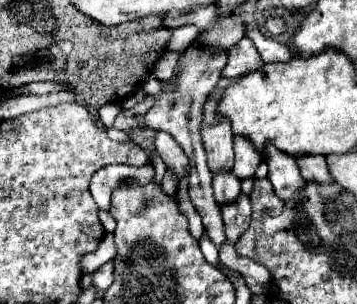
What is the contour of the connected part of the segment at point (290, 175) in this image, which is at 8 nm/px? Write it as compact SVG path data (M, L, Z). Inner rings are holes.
M266 147L266 159L268 163L268 179L274 185L274 191L280 199L296 199L304 179L298 171L298 165L292 155L282 155L276 147Z

